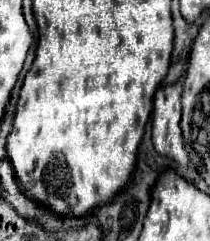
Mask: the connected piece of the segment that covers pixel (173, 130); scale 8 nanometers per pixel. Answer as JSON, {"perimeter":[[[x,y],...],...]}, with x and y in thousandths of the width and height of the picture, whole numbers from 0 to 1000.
{"perimeter":[[[867,328],[800,361],[762,361],[733,402],[724,469],[724,593],[762,643],[819,651],[857,685],[895,685],[895,643],[857,544],[857,402],[876,378]]]}

